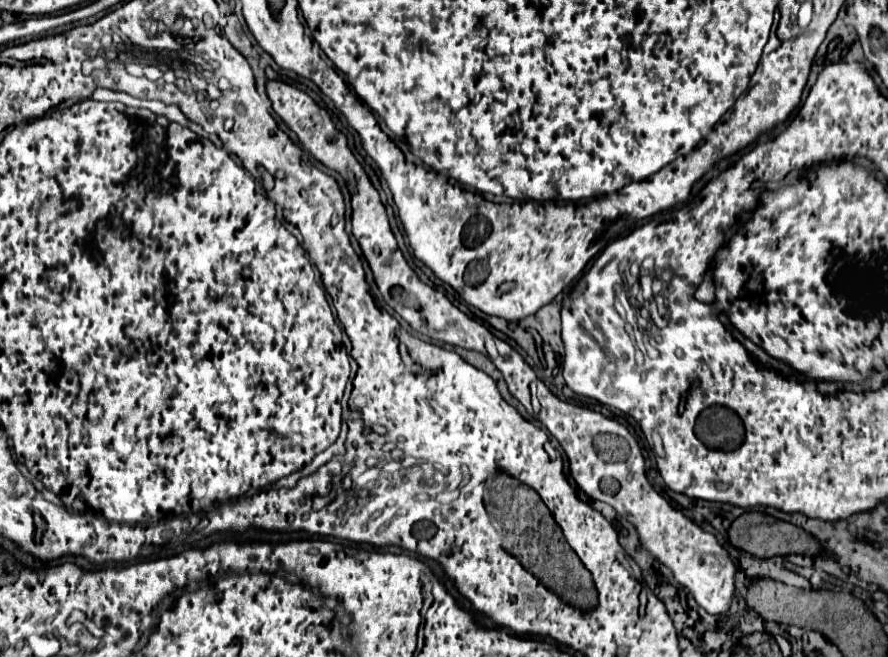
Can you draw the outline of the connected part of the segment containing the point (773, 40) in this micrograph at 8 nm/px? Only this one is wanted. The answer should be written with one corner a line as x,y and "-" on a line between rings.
780,19
773,20
773,24
772,24
771,31
769,34
769,39
763,49
763,54
769,54
770,52
776,50
781,45
780,40
776,36
776,29
777,29
779,20

